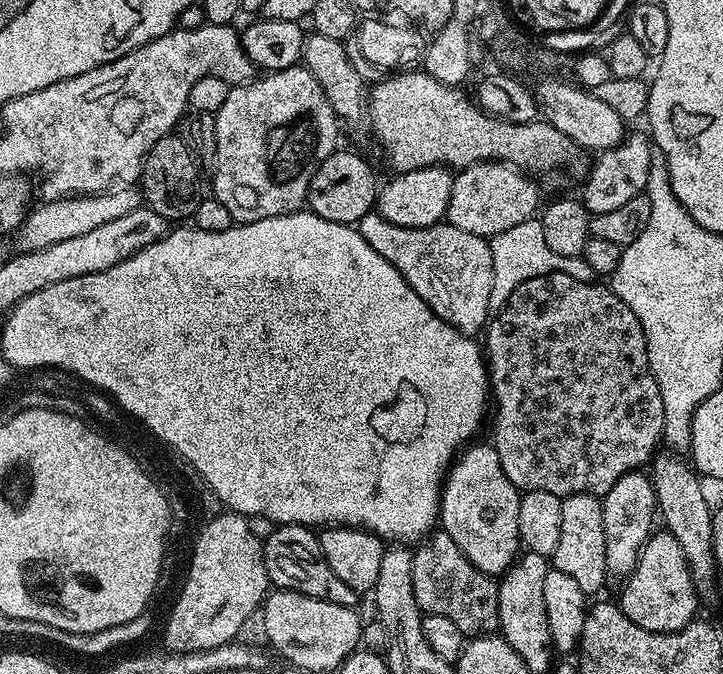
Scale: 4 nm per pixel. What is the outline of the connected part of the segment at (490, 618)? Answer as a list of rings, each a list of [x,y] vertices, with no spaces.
[[[436,530],[415,545],[412,577],[414,598],[421,613],[441,611],[446,618],[451,618],[457,624],[458,630],[472,638],[486,636],[499,629],[497,581],[472,565],[470,558],[458,550],[450,534]]]

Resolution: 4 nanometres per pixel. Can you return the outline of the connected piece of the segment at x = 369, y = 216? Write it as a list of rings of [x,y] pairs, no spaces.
[[[371,210],[359,220],[358,230],[386,262],[390,262],[406,278],[406,282],[426,302],[428,309],[438,318],[465,334],[476,334],[487,325],[490,319],[490,282],[494,282],[492,246],[485,237],[466,234],[447,222],[436,223],[428,228],[403,228],[388,222],[376,210]]]

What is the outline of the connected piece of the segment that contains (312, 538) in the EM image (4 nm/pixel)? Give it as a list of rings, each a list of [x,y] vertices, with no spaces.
[[[281,524],[273,527],[262,543],[268,583],[273,589],[300,592],[312,600],[334,602],[347,608],[357,607],[357,592],[350,590],[350,586],[346,586],[346,582],[342,582],[342,578],[338,578],[338,574],[334,574],[334,570],[326,566],[317,533],[311,527],[303,524]]]

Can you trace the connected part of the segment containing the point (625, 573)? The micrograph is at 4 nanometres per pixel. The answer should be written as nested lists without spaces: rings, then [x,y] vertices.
[[[644,470],[622,474],[602,497],[602,531],[606,534],[606,581],[609,585],[623,585],[635,570],[649,536],[653,535],[655,520],[657,523],[658,509],[651,475]]]

